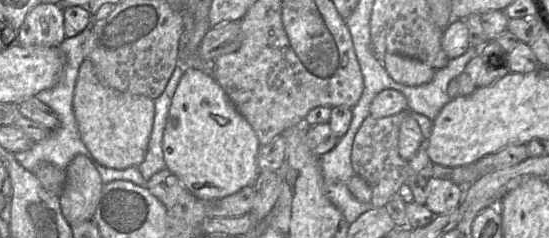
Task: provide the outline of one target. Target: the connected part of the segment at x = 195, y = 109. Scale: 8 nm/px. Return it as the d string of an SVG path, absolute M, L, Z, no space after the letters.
M188 68L173 95L164 129L162 150L166 168L175 174L182 185L197 199L201 201L221 199L254 184L260 173L257 164L260 145L249 122L236 109L212 74Z

